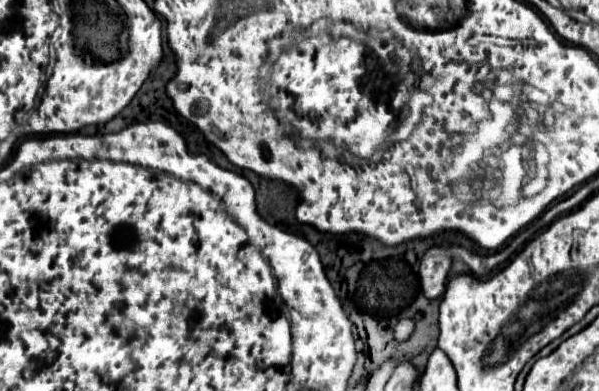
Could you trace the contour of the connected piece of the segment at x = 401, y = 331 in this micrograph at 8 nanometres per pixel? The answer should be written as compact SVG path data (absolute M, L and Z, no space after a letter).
M402 319L396 329L394 329L394 341L396 343L406 343L414 333L414 321L412 319Z

